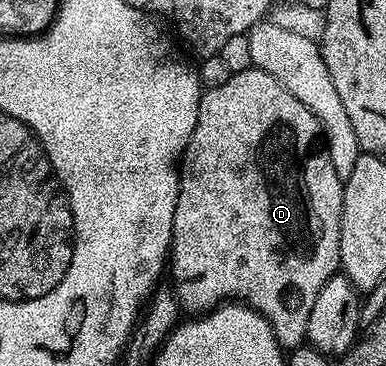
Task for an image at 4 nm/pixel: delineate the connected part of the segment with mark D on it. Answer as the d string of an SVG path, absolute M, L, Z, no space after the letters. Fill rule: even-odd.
M252 67L248 70L232 72L224 86L207 88L200 98L200 106L196 114L196 130L192 130L192 138L185 152L180 157L180 179L178 197L176 198L176 214L172 222L172 238L168 253L168 276L178 307L186 314L205 314L227 302L241 302L254 308L272 326L274 336L283 349L298 348L306 340L308 330L308 314L312 314L312 306L320 290L324 290L324 282L339 271L340 265L340 222L342 221L342 185L343 177L336 174L336 166L332 166L332 158L324 143L322 121L296 98L272 74Z

